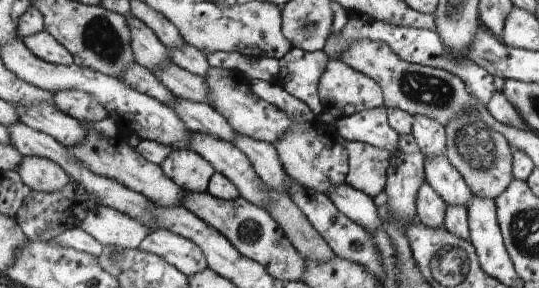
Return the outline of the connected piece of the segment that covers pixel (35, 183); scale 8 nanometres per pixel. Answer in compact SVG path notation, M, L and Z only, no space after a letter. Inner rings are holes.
M23 155L17 171L22 175L23 181L37 191L61 191L72 182L65 168L48 157Z

